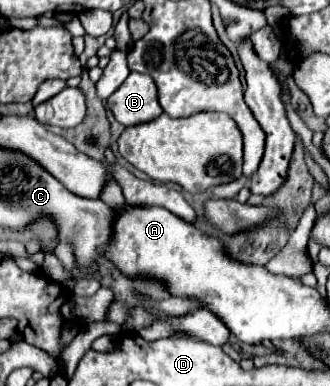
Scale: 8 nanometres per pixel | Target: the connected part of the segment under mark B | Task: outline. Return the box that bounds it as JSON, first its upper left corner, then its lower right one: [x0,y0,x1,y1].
[106,73,162,127]

